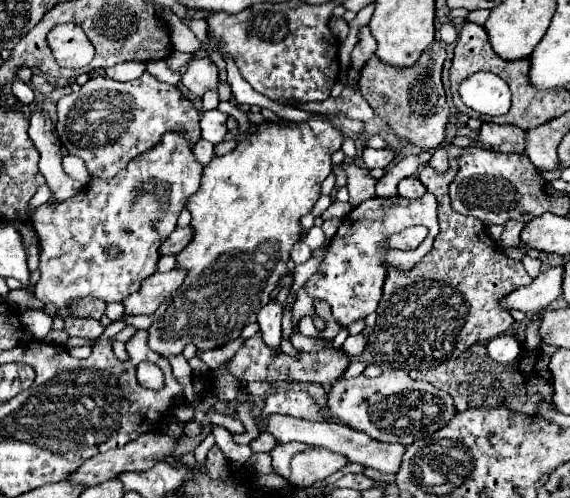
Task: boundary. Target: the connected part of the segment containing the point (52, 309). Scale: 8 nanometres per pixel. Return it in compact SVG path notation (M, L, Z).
M166 132L164 138L160 140L160 144L156 144L156 148L150 148L148 152L136 156L136 160L130 160L128 166L124 170L120 170L114 178L110 180L100 180L100 182L94 182L90 186L84 188L84 192L78 192L76 196L68 198L68 200L62 200L62 202L56 202L56 200L50 200L48 204L42 204L40 208L36 208L36 212L32 214L32 226L38 234L38 240L40 240L40 280L36 284L36 290L34 290L34 296L44 302L44 312L50 314L52 318L56 318L58 310L62 308L68 308L72 300L78 300L78 298L86 298L86 296L92 296L92 298L100 298L104 302L122 302L126 296L130 296L132 292L136 292L140 288L140 282L154 274L156 270L156 262L158 262L158 246L168 238L168 234L176 228L176 220L182 212L182 200L186 200L190 194L194 194L198 191L201 185L201 176L204 169L204 165L197 162L193 155L194 145L188 144L188 140L178 134L178 132Z

